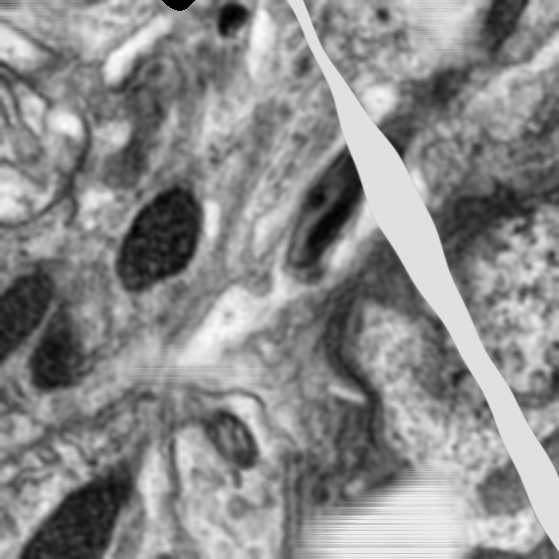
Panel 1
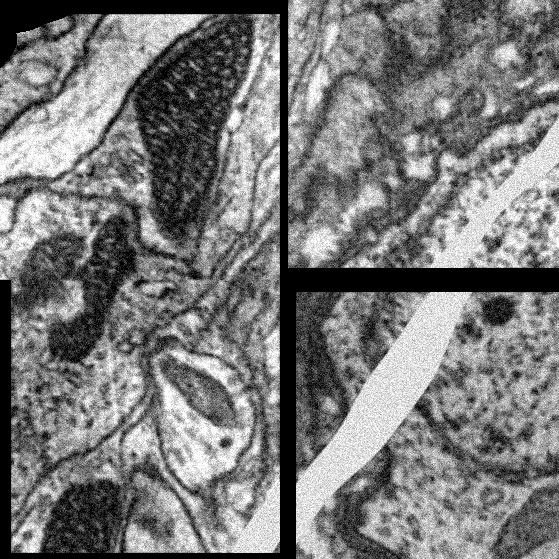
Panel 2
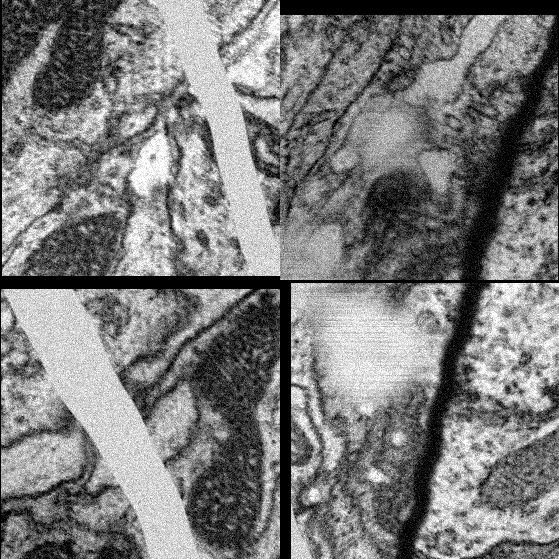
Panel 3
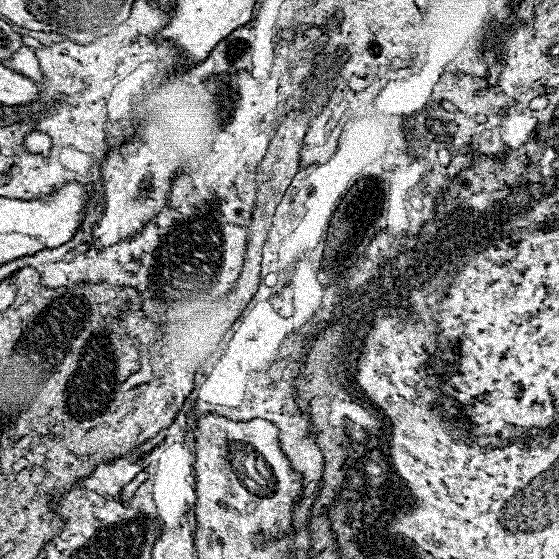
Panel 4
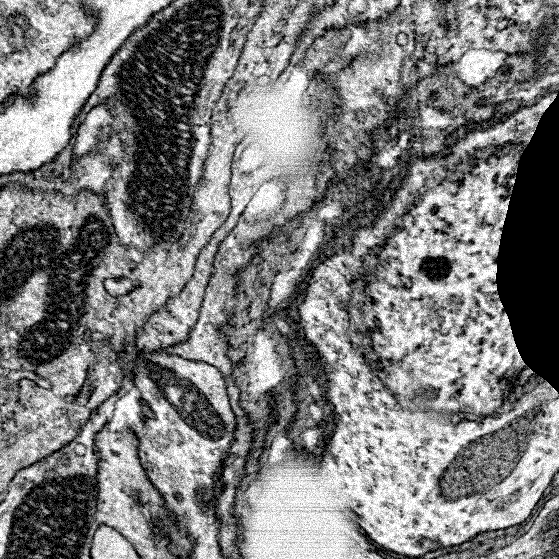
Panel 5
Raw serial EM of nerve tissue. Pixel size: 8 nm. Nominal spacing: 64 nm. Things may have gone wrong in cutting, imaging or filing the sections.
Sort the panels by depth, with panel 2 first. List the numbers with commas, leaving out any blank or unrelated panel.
2, 5, 3, 4, 1

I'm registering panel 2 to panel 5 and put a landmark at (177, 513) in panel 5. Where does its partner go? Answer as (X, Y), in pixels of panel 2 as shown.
(203, 513)

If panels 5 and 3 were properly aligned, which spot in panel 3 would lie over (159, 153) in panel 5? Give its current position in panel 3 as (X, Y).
(231, 455)

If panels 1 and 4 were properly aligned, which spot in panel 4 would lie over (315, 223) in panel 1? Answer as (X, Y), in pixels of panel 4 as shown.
(342, 241)

